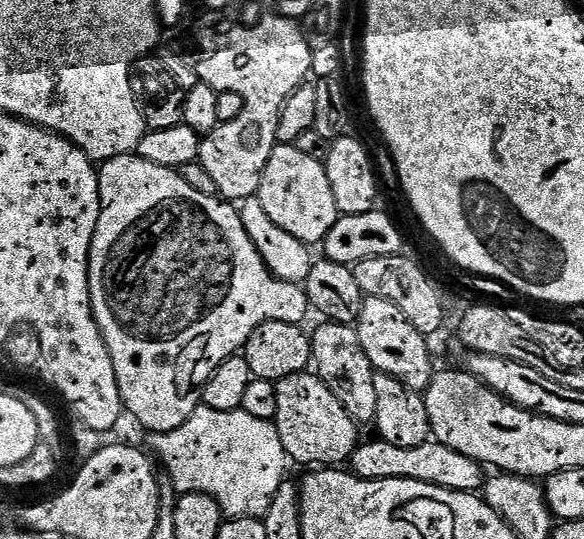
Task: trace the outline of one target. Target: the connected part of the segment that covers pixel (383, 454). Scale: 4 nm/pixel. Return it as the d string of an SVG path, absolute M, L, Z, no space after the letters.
M380 440L362 441L356 452L353 453L351 470L358 478L419 480L423 484L458 490L460 494L472 494L480 491L487 481L487 474L481 463L463 456L463 452L455 452L455 448L447 448L435 440L419 444L419 448L395 448L395 444L387 444Z

